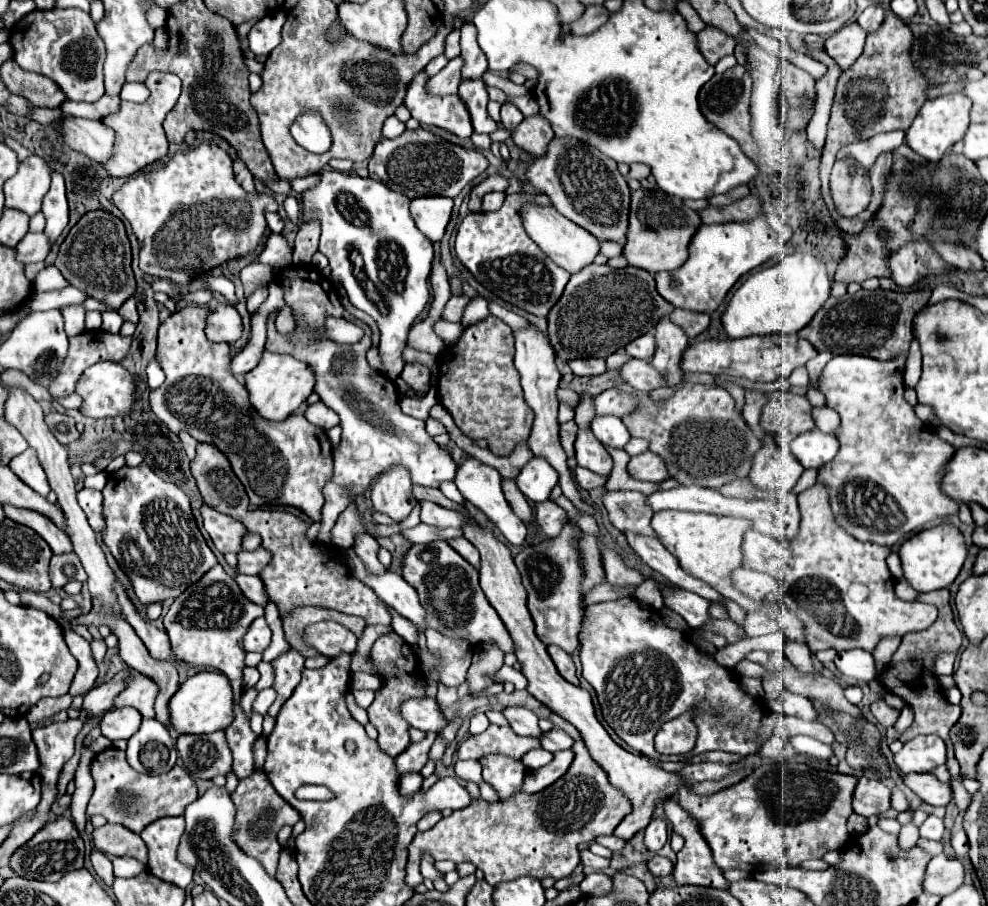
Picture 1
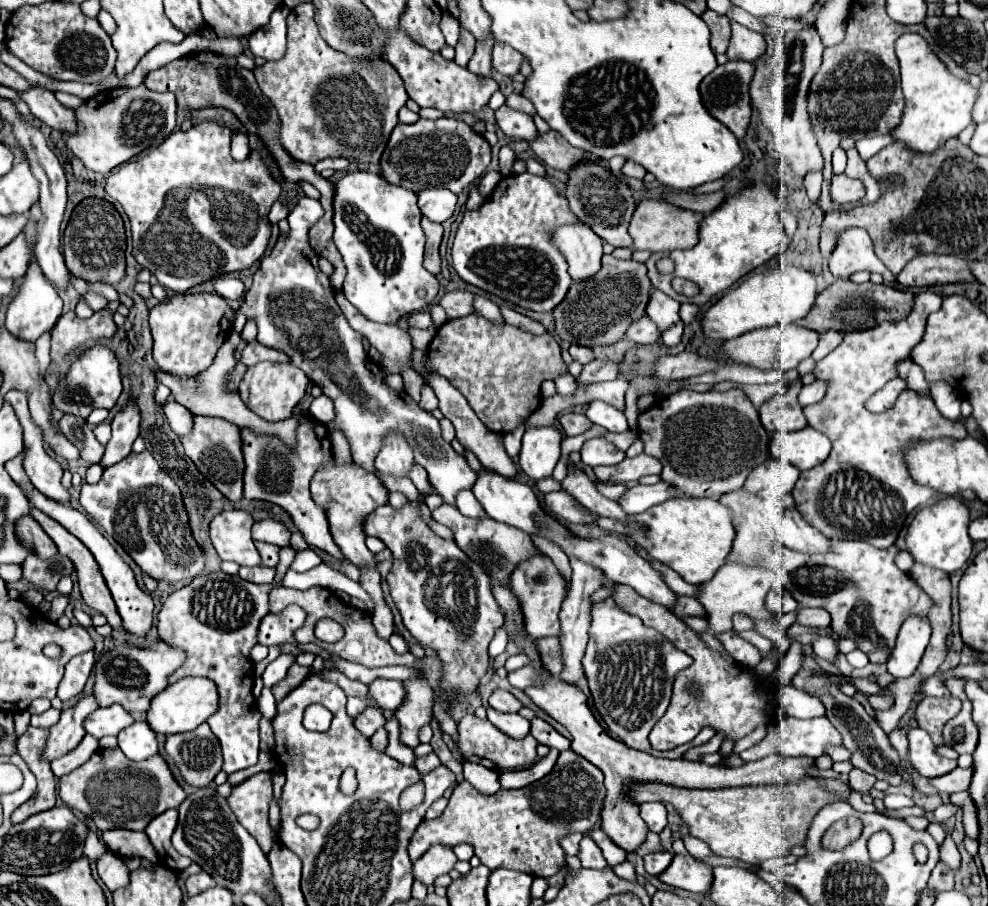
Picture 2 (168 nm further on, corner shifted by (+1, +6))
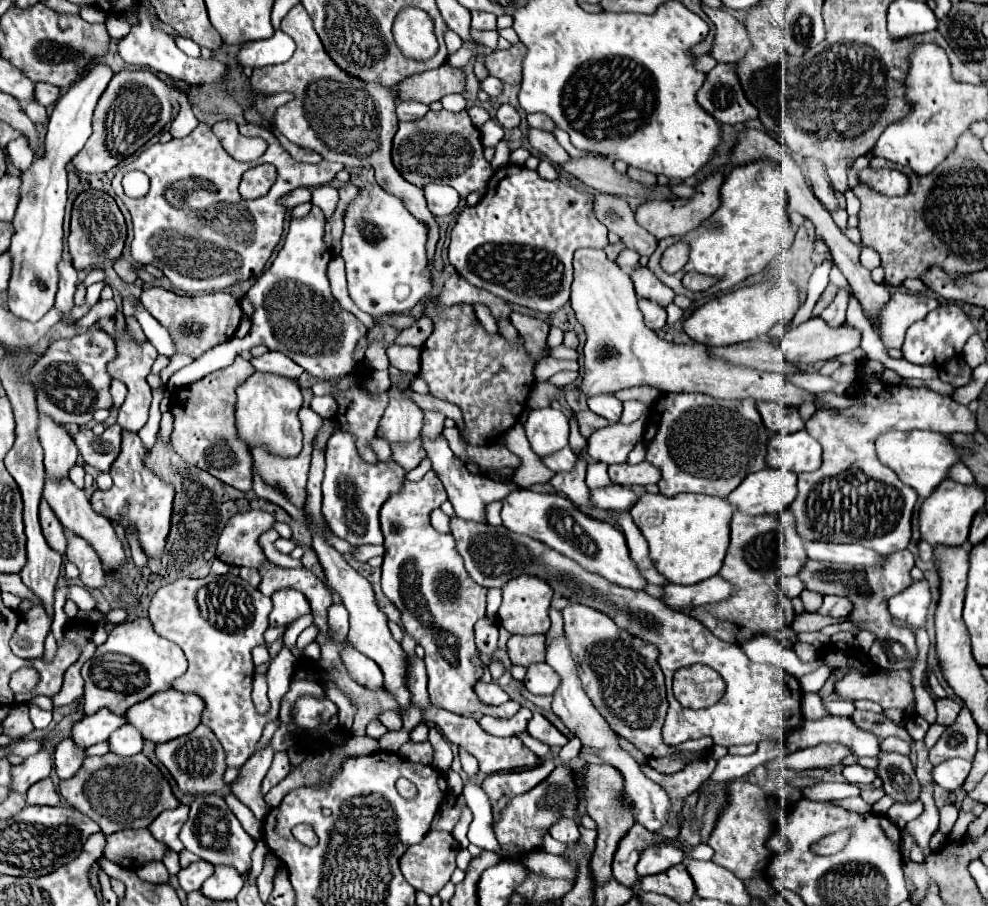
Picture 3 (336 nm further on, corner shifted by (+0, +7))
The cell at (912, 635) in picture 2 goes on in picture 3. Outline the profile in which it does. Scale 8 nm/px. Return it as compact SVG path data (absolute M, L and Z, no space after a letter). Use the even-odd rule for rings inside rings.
M917 580L899 594L889 598L889 612L905 622L909 622L913 628L925 626L927 608L931 602L929 584L927 580Z

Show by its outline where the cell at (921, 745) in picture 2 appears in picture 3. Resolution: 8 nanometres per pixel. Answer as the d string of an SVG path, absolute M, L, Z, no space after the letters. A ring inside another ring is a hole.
M953 758L949 762L943 762L943 764L935 766L931 776L933 776L935 784L939 784L943 790L953 792L953 790L959 790L963 786L969 770L971 770L971 762Z

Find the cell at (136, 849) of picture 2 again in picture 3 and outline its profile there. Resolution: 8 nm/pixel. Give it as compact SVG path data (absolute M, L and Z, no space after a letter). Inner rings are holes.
M147 828L121 830L107 836L105 852L109 852L111 862L123 868L139 868L145 862L161 860L165 854L163 844Z

